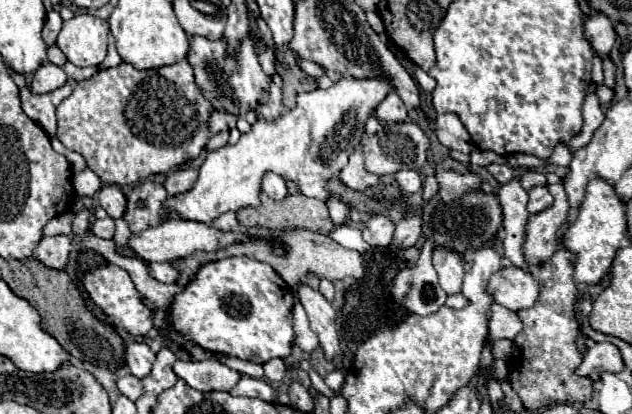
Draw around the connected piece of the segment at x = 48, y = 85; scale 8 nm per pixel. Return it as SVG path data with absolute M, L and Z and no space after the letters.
M47 61L47 63L43 63L43 65L33 73L29 89L31 89L31 93L35 93L35 95L43 95L43 93L49 93L49 91L61 87L65 81L67 81L67 73L65 73L61 67L57 67L57 65L53 65L53 63Z

